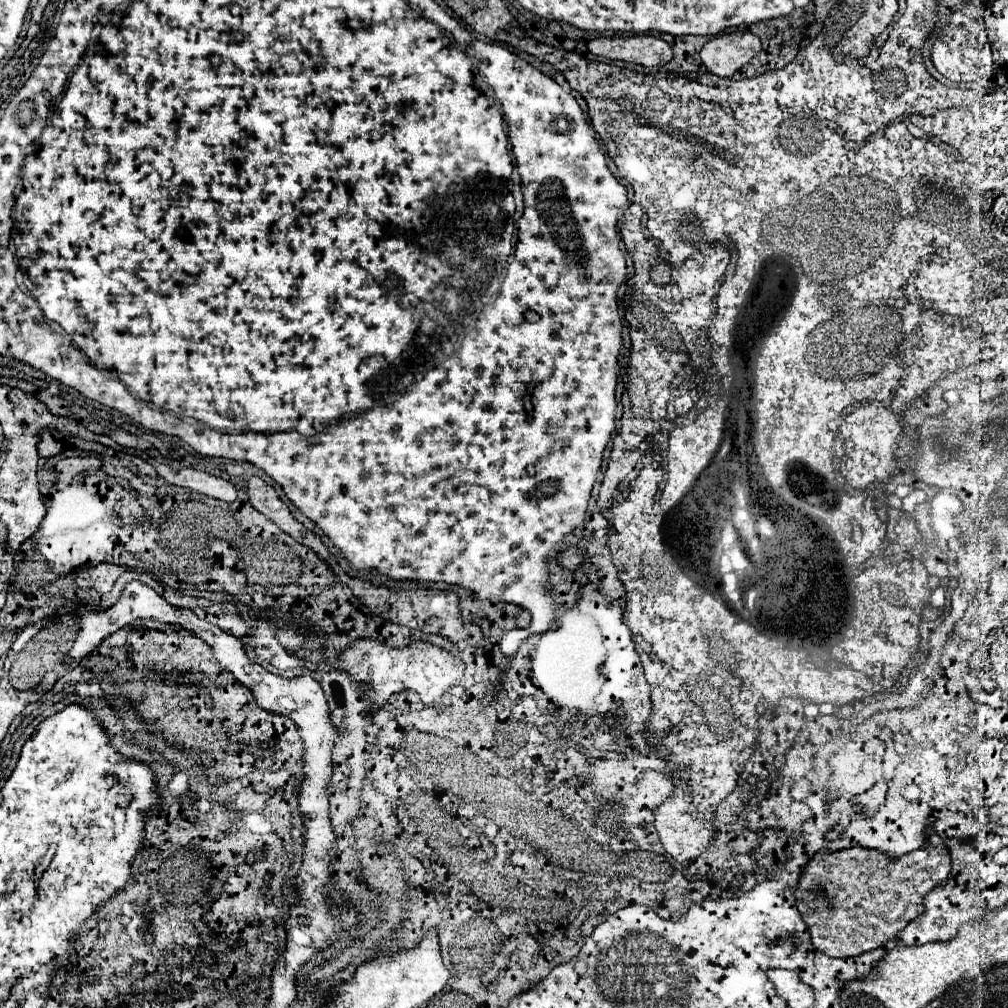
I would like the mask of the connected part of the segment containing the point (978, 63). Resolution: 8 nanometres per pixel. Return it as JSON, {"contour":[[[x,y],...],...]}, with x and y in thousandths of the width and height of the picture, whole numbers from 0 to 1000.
{"contour":[[[960,3],[954,9],[944,11],[942,23],[931,31],[931,39],[925,45],[923,57],[925,57],[929,70],[946,82],[962,82],[962,80],[982,78],[986,63],[984,63],[982,41],[980,41],[974,9]]]}

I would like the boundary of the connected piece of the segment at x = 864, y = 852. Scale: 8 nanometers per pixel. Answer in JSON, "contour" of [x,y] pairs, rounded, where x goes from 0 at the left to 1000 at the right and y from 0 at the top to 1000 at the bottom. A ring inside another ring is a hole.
{"contour":[[[921,822],[921,840],[895,850],[881,850],[851,838],[827,846],[813,844],[792,878],[792,900],[804,918],[810,941],[821,949],[847,949],[875,939],[905,912],[913,910],[917,890],[927,880],[938,878],[940,868],[942,846],[927,822]]]}

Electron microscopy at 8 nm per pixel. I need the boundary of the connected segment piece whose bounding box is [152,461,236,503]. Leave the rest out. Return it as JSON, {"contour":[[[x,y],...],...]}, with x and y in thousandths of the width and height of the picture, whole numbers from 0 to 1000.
{"contour":[[[155,457],[151,461],[157,467],[157,471],[163,473],[171,481],[187,483],[190,487],[198,487],[198,489],[202,489],[206,493],[212,493],[212,495],[218,495],[218,497],[226,497],[226,499],[234,497],[232,481],[222,477],[222,475],[210,473],[210,471],[194,467],[194,465],[171,465],[171,463],[155,459]]]}

